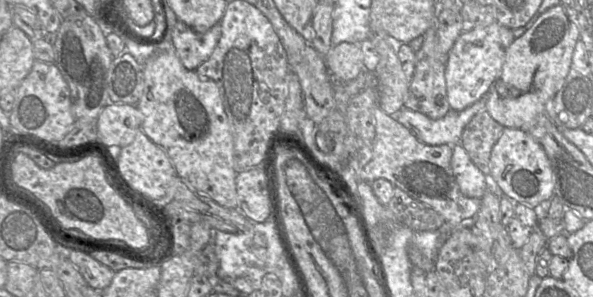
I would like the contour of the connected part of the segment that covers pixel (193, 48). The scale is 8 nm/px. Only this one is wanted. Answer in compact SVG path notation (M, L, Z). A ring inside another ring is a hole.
M177 20L172 30L175 52L188 70L196 70L213 53L220 37L220 23L205 32L197 32L181 20Z

